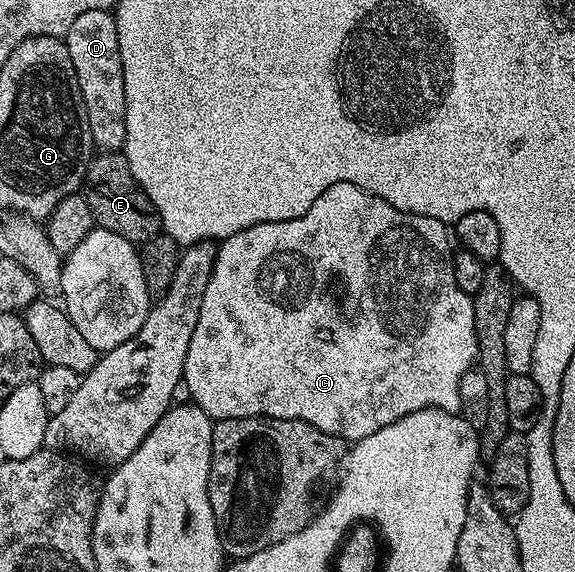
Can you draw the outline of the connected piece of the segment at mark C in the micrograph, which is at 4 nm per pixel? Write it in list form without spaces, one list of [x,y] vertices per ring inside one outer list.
[[[339,182],[335,186],[323,190],[323,194],[319,194],[319,198],[315,198],[315,202],[311,202],[311,210],[307,210],[307,214],[303,214],[299,218],[291,218],[283,222],[259,222],[255,226],[247,226],[247,230],[239,230],[234,236],[228,236],[226,240],[220,241],[211,280],[207,282],[207,290],[203,290],[203,306],[199,306],[199,322],[195,322],[195,334],[191,334],[191,346],[187,346],[183,388],[184,391],[189,391],[188,399],[192,403],[199,405],[215,422],[230,420],[231,418],[247,418],[248,416],[302,420],[327,434],[338,436],[340,440],[346,442],[356,442],[367,438],[367,434],[375,434],[375,430],[383,430],[383,426],[387,426],[415,410],[435,407],[442,408],[448,412],[457,412],[461,406],[463,374],[467,374],[467,370],[478,363],[478,356],[473,297],[463,294],[463,290],[459,290],[459,286],[455,283],[455,270],[453,269],[454,251],[450,229],[443,222],[439,222],[435,218],[423,218],[419,214],[411,214],[410,212],[399,210],[395,206],[388,204],[383,198],[379,198],[370,192],[364,192],[362,188],[355,186],[351,182]]]

